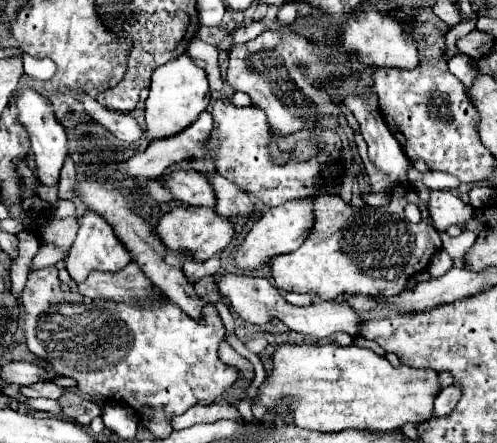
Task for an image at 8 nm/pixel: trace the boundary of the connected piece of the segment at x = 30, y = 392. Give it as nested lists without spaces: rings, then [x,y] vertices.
[[[36,382],[36,384],[30,384],[30,386],[20,386],[20,394],[26,396],[26,398],[52,398],[52,400],[58,400],[62,396],[64,388],[56,386],[54,382]]]

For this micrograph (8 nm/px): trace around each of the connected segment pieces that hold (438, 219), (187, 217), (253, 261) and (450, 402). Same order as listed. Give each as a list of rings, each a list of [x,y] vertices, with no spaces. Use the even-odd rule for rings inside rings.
[[[434,190],[430,194],[430,216],[438,230],[446,230],[452,224],[458,226],[474,217],[476,210],[472,204],[464,204],[458,196],[448,190]]]
[[[176,206],[168,214],[164,214],[156,226],[158,236],[170,250],[190,250],[190,254],[198,254],[198,258],[208,260],[222,252],[230,240],[234,238],[236,224],[230,218],[224,218],[210,210],[208,206]]]
[[[312,196],[294,198],[290,202],[284,202],[280,206],[270,208],[254,222],[254,226],[250,228],[250,232],[242,240],[240,250],[236,252],[236,264],[242,270],[256,270],[262,264],[266,264],[272,256],[298,250],[302,246],[302,242],[306,240],[306,236],[310,234],[314,222],[316,222],[316,214],[314,214],[314,198]]]
[[[448,386],[448,388],[440,390],[440,394],[434,400],[434,412],[432,412],[432,416],[434,418],[448,416],[454,410],[458,398],[460,398],[460,394],[458,394],[458,388],[454,388],[454,386]]]

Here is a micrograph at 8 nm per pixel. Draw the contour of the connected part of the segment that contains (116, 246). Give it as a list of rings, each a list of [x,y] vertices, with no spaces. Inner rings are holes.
[[[88,210],[82,216],[78,216],[76,220],[80,224],[78,236],[76,236],[76,240],[74,240],[72,248],[70,248],[68,258],[66,258],[66,268],[68,268],[70,278],[74,282],[82,282],[90,270],[116,272],[116,270],[122,270],[130,262],[130,254],[126,254],[122,242],[118,242],[118,238],[114,236],[112,226],[100,214]]]

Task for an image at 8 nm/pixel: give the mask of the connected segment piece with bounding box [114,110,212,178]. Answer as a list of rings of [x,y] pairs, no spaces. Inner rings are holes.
[[[202,112],[186,130],[182,130],[176,136],[162,138],[162,140],[152,140],[144,152],[134,154],[130,160],[124,162],[114,162],[114,168],[130,178],[158,178],[170,164],[182,162],[184,158],[202,158],[204,156],[204,142],[208,140],[212,132],[212,116],[210,112]]]

